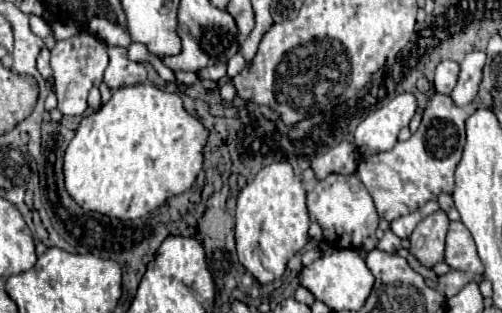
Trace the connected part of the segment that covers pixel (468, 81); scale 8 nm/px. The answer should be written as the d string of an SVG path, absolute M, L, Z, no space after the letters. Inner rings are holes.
M471 51L463 59L459 81L451 91L451 99L457 107L469 107L473 103L473 97L477 97L483 65L485 65L485 53L481 51Z

